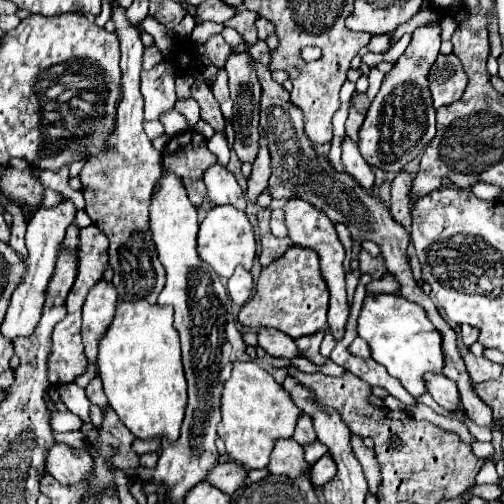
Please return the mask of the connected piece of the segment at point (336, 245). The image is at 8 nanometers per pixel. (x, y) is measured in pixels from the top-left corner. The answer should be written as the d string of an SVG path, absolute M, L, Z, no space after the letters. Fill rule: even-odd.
M288 200L288 204L284 206L284 224L288 228L288 238L298 244L298 246L306 246L306 248L314 248L320 254L320 268L322 268L322 276L330 288L330 310L328 310L328 328L334 334L336 342L340 342L344 338L344 328L346 328L346 320L348 320L348 300L346 300L346 288L344 288L344 246L338 240L338 234L334 230L334 224L328 220L328 216L324 212L318 212L310 202L304 200Z

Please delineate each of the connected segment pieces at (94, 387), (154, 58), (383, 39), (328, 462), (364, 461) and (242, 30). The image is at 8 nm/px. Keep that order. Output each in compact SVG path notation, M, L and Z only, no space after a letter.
M98 376L88 384L88 388L86 388L86 396L88 396L88 400L90 400L92 404L98 404L100 408L104 408L104 406L108 404L106 394L104 394L104 390L102 390L102 380L100 380Z
M152 46L152 48L148 48L146 52L144 52L144 58L142 58L142 68L152 68L154 64L160 64L164 58L162 58L162 54L160 54L160 50L156 48L156 46Z
M379 35L372 37L367 45L369 51L373 53L386 52L389 49L390 37L388 35Z
M324 454L314 466L312 466L312 472L310 472L310 478L312 478L312 484L314 486L324 486L330 478L334 478L336 474L336 464L332 460L330 454Z
M352 436L352 448L354 448L354 456L358 458L358 462L364 468L368 488L376 494L378 486L380 486L380 470L378 470L378 462L376 462L374 452L370 448L366 448L358 436Z
M238 10L238 14L236 14L236 16L232 16L230 20L226 20L226 22L224 22L224 26L234 28L234 30L242 36L244 44L252 46L252 44L256 44L256 42L258 42L256 26L254 26L254 20L256 20L256 18L258 18L258 14L250 12L250 10Z

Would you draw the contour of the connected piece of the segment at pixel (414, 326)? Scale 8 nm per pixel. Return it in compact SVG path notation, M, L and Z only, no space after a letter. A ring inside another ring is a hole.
M366 292L364 306L358 316L358 336L368 342L372 360L382 364L392 378L400 380L402 386L414 398L428 392L442 408L446 408L446 410L456 408L456 404L460 402L456 384L450 378L446 378L444 374L436 374L444 366L442 336L432 326L432 322L428 320L422 306L418 306L398 294ZM426 372L430 372L430 376L426 376L426 384L424 384Z

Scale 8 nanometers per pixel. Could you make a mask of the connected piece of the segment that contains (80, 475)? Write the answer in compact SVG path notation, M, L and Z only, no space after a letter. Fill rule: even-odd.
M56 442L50 452L46 452L46 472L62 484L88 482L94 476L94 460L82 448Z

